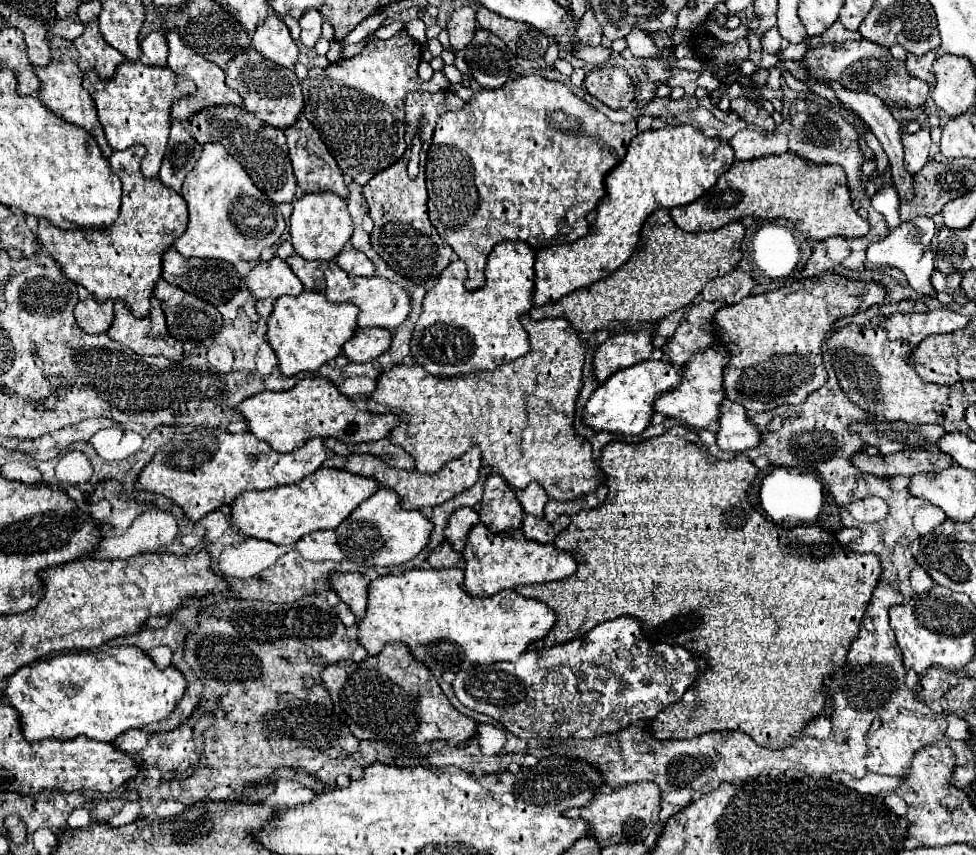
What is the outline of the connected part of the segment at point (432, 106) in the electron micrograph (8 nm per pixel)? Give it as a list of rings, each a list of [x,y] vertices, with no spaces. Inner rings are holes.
[[[439,91],[439,93],[409,93],[405,97],[405,115],[407,115],[407,133],[405,133],[405,141],[407,145],[411,143],[413,135],[417,135],[419,131],[419,119],[425,117],[427,123],[423,125],[421,131],[421,143],[423,143],[423,153],[421,157],[427,155],[427,147],[433,135],[433,127],[437,123],[437,119],[445,113],[445,111],[457,111],[465,105],[465,101],[461,97],[457,97],[453,91]]]

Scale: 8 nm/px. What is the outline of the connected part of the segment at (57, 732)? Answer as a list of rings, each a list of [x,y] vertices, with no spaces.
[[[123,645],[123,647],[109,647],[99,653],[63,653],[53,659],[25,665],[9,677],[3,695],[19,711],[23,721],[21,729],[25,739],[29,741],[39,741],[47,737],[75,739],[79,735],[85,735],[95,741],[115,741],[129,729],[145,727],[153,721],[167,719],[175,711],[177,703],[183,699],[185,689],[187,679],[177,667],[169,665],[161,669],[139,647]]]

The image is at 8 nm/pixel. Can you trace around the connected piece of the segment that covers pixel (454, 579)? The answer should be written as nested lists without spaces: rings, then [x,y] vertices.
[[[411,569],[403,575],[383,575],[383,577],[377,577],[375,581],[369,583],[369,603],[367,603],[367,613],[363,619],[359,619],[359,641],[361,645],[369,651],[369,655],[379,655],[381,649],[387,645],[387,643],[393,643],[393,641],[401,641],[405,645],[409,645],[411,653],[421,661],[425,663],[435,675],[441,675],[443,671],[451,671],[451,673],[457,673],[461,669],[467,669],[471,665],[485,665],[485,663],[497,663],[497,661],[515,661],[523,651],[527,651],[527,648],[531,643],[543,639],[543,635],[547,635],[551,629],[553,629],[553,623],[555,623],[555,615],[553,611],[549,611],[549,607],[545,607],[545,603],[537,601],[537,599],[525,599],[523,595],[517,595],[515,589],[503,589],[499,593],[495,593],[493,597],[473,597],[469,595],[463,587],[461,587],[461,580],[459,574],[464,574],[461,569]]]

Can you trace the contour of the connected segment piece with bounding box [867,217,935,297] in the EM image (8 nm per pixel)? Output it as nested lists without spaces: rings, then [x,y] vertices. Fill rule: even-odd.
[[[919,217],[919,219],[913,219],[909,223],[901,223],[897,229],[893,229],[883,241],[877,241],[877,243],[871,243],[867,247],[867,261],[873,263],[875,267],[883,265],[883,267],[897,267],[905,273],[909,285],[921,293],[931,297],[935,293],[933,285],[931,285],[931,273],[935,271],[934,267],[934,254],[931,251],[931,239],[933,239],[933,233],[935,233],[935,225],[931,221],[931,217]]]

